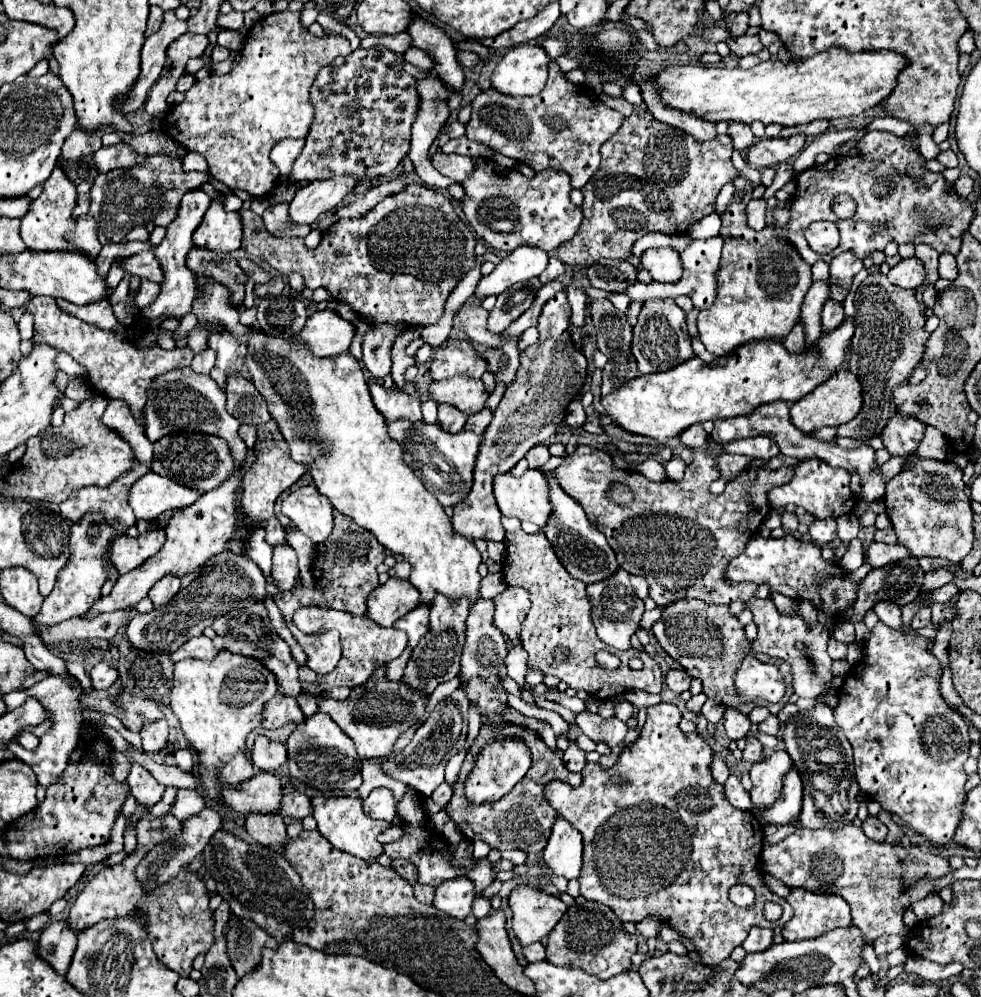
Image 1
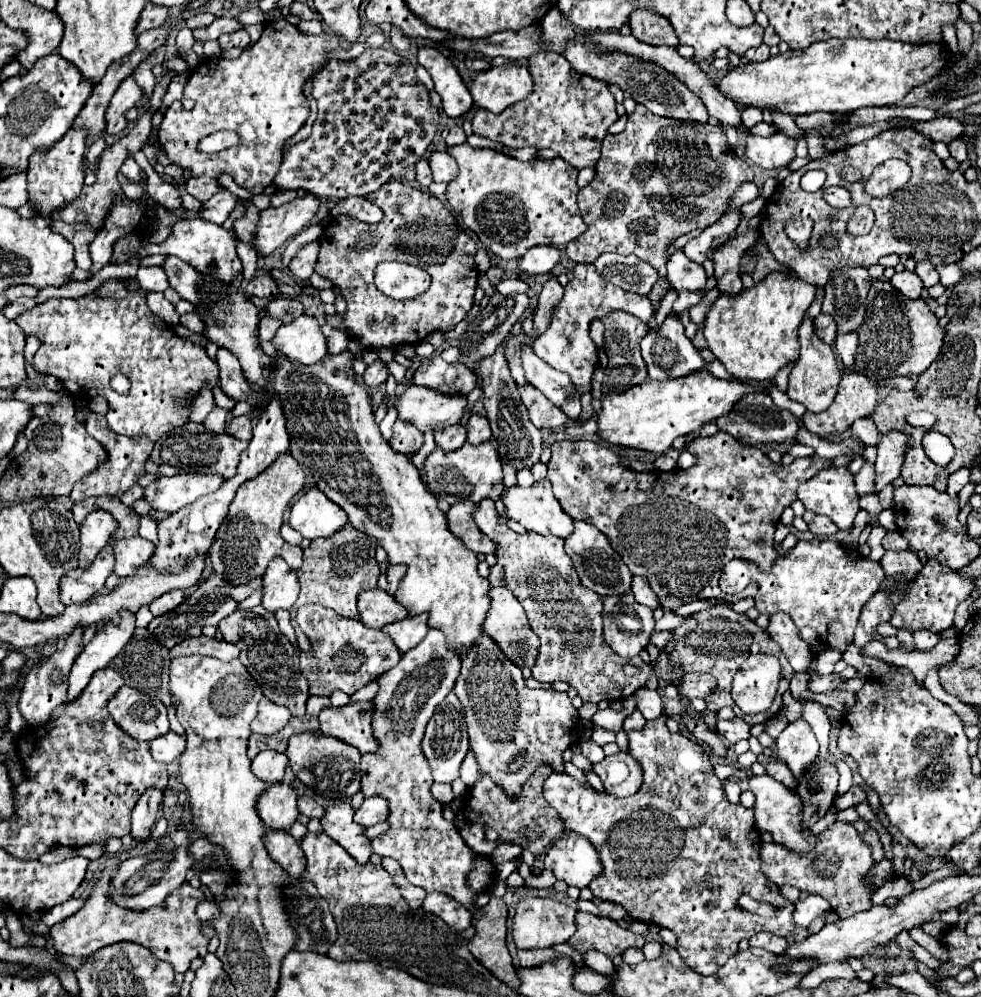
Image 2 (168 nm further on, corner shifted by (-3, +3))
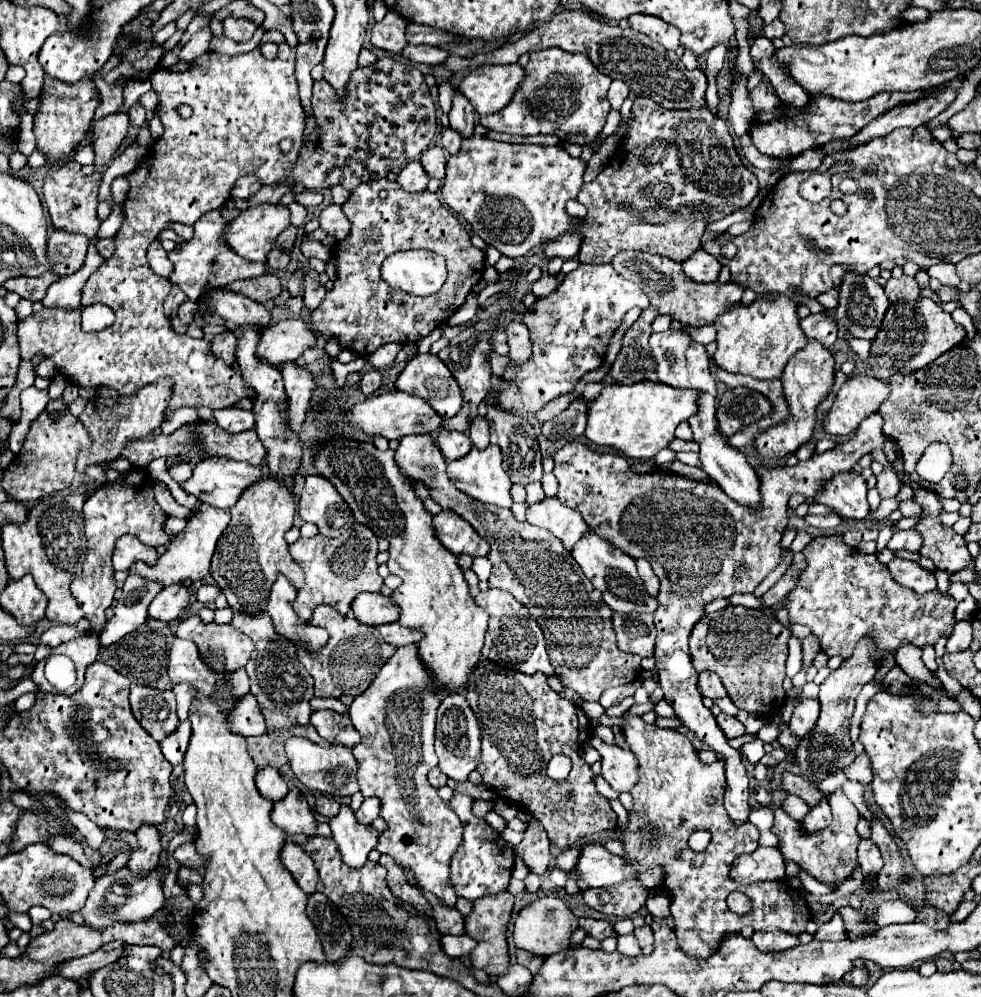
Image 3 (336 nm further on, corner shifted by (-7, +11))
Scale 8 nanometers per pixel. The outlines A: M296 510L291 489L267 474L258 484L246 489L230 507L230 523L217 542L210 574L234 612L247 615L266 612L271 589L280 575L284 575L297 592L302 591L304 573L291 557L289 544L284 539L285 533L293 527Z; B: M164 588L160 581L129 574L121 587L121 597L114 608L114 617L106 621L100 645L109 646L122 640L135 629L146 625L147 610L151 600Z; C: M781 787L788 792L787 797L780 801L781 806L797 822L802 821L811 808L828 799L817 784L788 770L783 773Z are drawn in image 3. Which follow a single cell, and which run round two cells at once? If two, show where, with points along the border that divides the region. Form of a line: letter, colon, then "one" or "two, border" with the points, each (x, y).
A: one
B: one
C: two, border (788, 794), (790, 792), (800, 796), (811, 807)

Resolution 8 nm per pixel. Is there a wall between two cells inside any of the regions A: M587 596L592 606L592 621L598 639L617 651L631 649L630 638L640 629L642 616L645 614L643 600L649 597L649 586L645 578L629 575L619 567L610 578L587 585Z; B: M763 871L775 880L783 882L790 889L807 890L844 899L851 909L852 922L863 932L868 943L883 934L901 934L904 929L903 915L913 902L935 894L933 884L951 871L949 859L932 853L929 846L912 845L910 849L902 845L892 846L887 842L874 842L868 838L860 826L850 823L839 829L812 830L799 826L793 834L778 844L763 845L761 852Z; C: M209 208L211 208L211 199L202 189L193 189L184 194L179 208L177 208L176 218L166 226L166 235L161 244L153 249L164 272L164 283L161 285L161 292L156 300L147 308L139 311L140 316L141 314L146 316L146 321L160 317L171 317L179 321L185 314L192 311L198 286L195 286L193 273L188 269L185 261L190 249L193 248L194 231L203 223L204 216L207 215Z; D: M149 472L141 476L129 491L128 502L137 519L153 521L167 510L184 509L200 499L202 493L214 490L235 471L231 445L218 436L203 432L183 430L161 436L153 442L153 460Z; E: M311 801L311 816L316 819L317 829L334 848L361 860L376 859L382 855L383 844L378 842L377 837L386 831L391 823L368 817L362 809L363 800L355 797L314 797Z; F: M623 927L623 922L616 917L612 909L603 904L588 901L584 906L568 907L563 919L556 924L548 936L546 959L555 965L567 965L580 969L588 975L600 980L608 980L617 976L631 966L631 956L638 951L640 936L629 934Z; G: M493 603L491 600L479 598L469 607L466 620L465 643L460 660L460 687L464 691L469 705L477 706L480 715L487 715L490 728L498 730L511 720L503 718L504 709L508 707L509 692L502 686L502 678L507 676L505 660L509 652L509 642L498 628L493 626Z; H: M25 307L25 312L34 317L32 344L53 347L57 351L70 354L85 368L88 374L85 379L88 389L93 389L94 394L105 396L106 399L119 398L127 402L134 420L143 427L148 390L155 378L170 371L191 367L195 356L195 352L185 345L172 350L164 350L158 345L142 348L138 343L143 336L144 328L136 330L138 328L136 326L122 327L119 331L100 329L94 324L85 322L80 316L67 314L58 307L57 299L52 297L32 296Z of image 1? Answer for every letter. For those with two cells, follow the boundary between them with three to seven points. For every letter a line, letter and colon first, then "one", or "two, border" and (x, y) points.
A: two, border (629, 575), (631, 588), (642, 601)
B: one
C: one
D: two, border (150, 471), (174, 479), (183, 485), (193, 487), (202, 492)
E: one
F: one
G: one
H: one

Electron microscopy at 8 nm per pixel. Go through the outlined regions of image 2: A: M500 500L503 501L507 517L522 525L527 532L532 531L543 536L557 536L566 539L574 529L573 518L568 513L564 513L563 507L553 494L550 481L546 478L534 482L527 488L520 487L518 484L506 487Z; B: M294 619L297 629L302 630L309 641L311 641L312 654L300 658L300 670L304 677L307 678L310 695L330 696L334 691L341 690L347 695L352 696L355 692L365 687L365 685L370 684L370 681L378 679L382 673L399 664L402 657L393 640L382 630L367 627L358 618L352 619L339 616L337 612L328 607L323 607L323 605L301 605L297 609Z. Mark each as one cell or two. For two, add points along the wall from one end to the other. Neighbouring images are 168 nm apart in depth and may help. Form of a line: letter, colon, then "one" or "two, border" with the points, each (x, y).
A: one
B: one

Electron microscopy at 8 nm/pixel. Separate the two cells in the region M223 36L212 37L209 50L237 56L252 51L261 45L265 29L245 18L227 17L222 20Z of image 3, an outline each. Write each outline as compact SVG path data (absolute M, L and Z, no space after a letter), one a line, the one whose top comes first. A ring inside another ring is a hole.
M227 17L222 20L223 24L223 36L236 41L237 43L243 43L253 38L253 34L258 31L259 24L245 18Z
M259 25L258 31L253 34L253 38L243 43L237 43L236 41L233 41L225 36L213 36L209 42L209 50L230 56L237 56L242 53L247 53L249 51L252 51L252 49L258 48L261 45L261 40L263 34L265 34L265 31L266 30L261 27L261 25Z

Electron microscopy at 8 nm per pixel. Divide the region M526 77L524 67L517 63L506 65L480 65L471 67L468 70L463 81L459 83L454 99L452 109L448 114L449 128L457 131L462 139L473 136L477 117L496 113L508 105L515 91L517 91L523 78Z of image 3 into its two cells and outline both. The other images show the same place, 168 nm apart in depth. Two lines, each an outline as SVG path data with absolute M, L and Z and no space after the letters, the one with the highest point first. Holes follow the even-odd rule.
M517 63L506 65L480 65L471 67L468 70L463 81L459 83L456 92L463 94L469 101L473 110L476 111L477 117L496 113L508 105L515 91L517 91L523 78L526 77L524 67Z
M460 92L455 93L452 101L452 109L448 116L448 127L453 129L453 131L457 131L462 139L473 136L473 130L477 122L477 114L468 99Z

